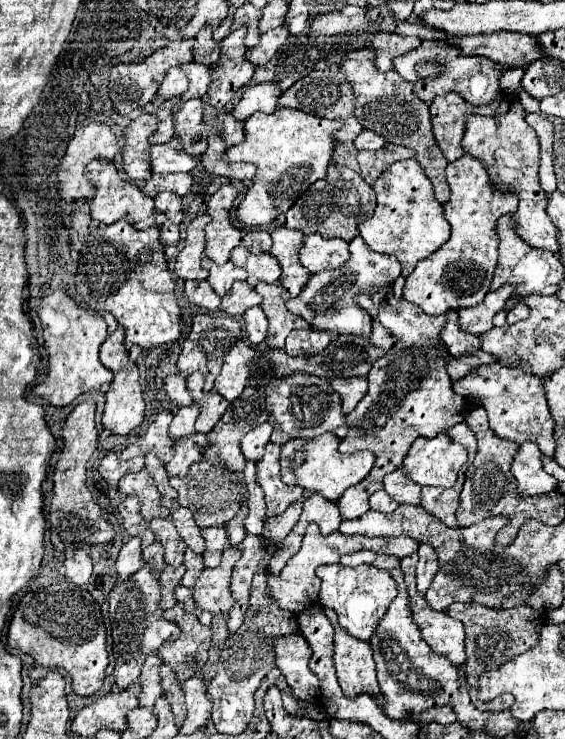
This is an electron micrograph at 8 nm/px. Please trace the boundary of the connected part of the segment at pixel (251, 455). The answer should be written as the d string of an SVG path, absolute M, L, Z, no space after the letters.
M262 423L258 427L254 427L252 431L248 431L244 437L242 437L242 443L240 443L240 449L246 457L246 461L254 461L258 463L264 455L264 445L270 441L270 435L272 435L272 425L270 423Z

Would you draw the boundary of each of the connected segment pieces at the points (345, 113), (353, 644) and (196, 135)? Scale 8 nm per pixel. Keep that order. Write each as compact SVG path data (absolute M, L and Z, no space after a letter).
M338 67L332 69L316 69L310 71L306 77L298 79L286 93L280 95L278 107L290 107L290 109L300 109L304 113L316 115L316 117L326 117L326 119L336 119L344 121L344 127L338 129L332 137L338 141L352 141L356 135L362 131L362 125L354 119L354 93L350 91L350 85L346 83L346 77L338 71Z
M324 609L326 617L330 619L334 627L334 663L338 671L338 681L342 687L342 693L350 699L356 695L368 693L378 703L378 707L384 707L386 699L382 697L376 681L376 665L372 659L372 649L368 641L360 641L352 637L348 631L344 631L338 625L338 617L334 611Z
M190 99L174 113L174 135L180 139L184 151L194 157L206 151L202 147L202 105L202 99Z

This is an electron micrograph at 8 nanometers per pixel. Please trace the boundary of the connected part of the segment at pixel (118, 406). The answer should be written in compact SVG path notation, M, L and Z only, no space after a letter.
M118 327L114 333L108 335L108 339L100 347L100 363L106 365L114 373L114 379L110 383L110 389L106 393L106 407L102 415L102 427L116 433L116 435L128 435L132 429L136 429L144 419L144 399L140 391L140 373L138 367L128 359L128 351L124 347L124 331Z

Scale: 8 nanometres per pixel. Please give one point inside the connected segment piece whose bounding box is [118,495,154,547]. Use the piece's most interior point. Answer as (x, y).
(129, 509)

